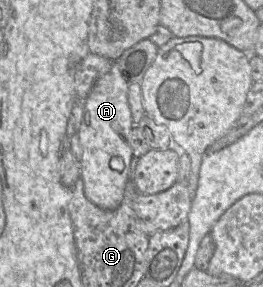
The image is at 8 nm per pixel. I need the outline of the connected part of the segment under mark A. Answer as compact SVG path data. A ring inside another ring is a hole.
M114 61L110 70L96 81L85 100L84 115L78 130L85 195L105 210L117 209L122 203L134 157L129 144L129 135L135 126L128 101L129 85Z

